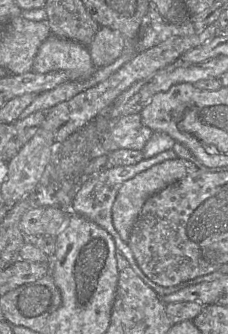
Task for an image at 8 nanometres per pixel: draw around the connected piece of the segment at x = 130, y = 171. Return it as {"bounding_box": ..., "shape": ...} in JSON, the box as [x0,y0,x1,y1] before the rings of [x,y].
{"bounding_box":[70,150,178,284],"shape":[[[167,150],[161,152],[154,157],[149,159],[143,159],[134,165],[124,165],[110,167],[103,171],[92,174],[89,178],[86,178],[79,186],[70,208],[70,214],[80,215],[86,219],[96,223],[98,226],[106,230],[114,239],[116,249],[123,255],[123,257],[128,261],[131,269],[135,274],[146,284],[147,279],[149,279],[143,271],[139,268],[133,253],[127,242],[124,242],[112,223],[112,206],[116,198],[117,192],[121,185],[136,176],[137,174],[144,172],[154,165],[157,165],[166,160],[172,160],[178,158],[177,154],[172,150]]]}

